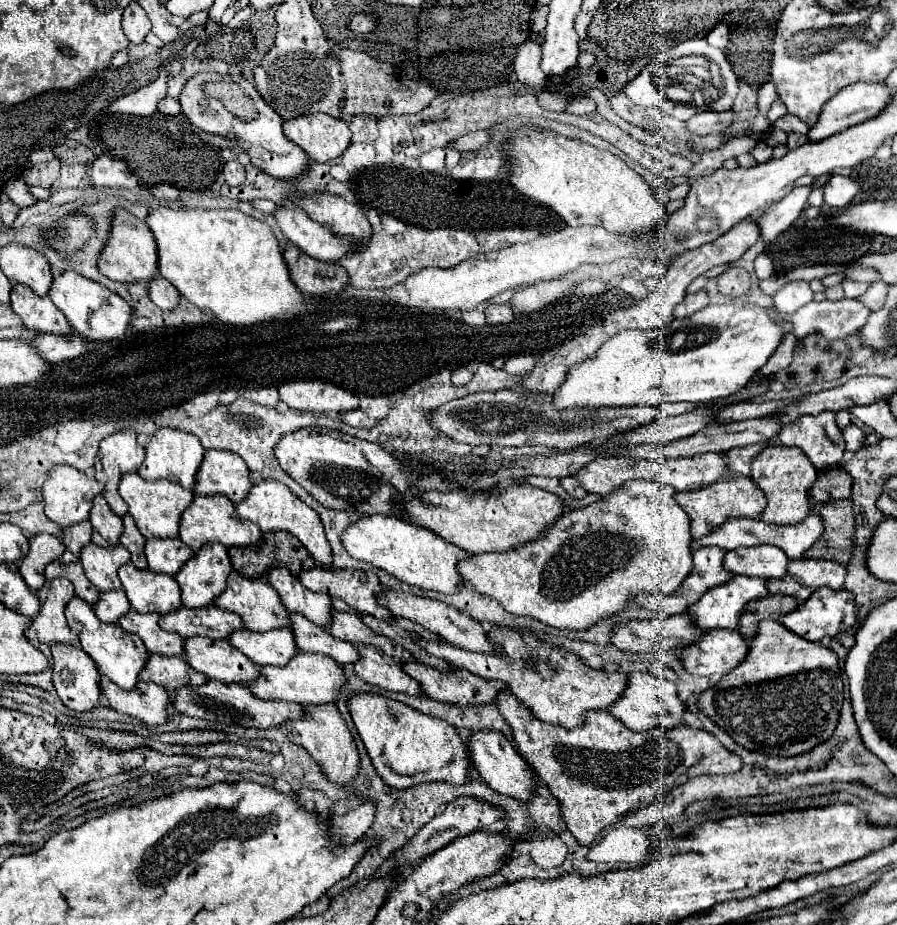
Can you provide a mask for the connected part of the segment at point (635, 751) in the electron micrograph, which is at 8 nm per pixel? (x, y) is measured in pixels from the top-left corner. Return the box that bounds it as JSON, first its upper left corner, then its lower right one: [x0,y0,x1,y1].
[497,692,743,846]

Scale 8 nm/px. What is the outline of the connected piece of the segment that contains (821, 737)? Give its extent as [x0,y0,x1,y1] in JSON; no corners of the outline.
[697,620,843,756]

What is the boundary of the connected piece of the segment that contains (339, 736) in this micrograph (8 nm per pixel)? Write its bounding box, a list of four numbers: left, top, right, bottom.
[287,704,359,786]

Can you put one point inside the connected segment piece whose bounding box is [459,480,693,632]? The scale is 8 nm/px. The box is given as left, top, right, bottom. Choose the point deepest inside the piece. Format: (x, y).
(594, 561)

